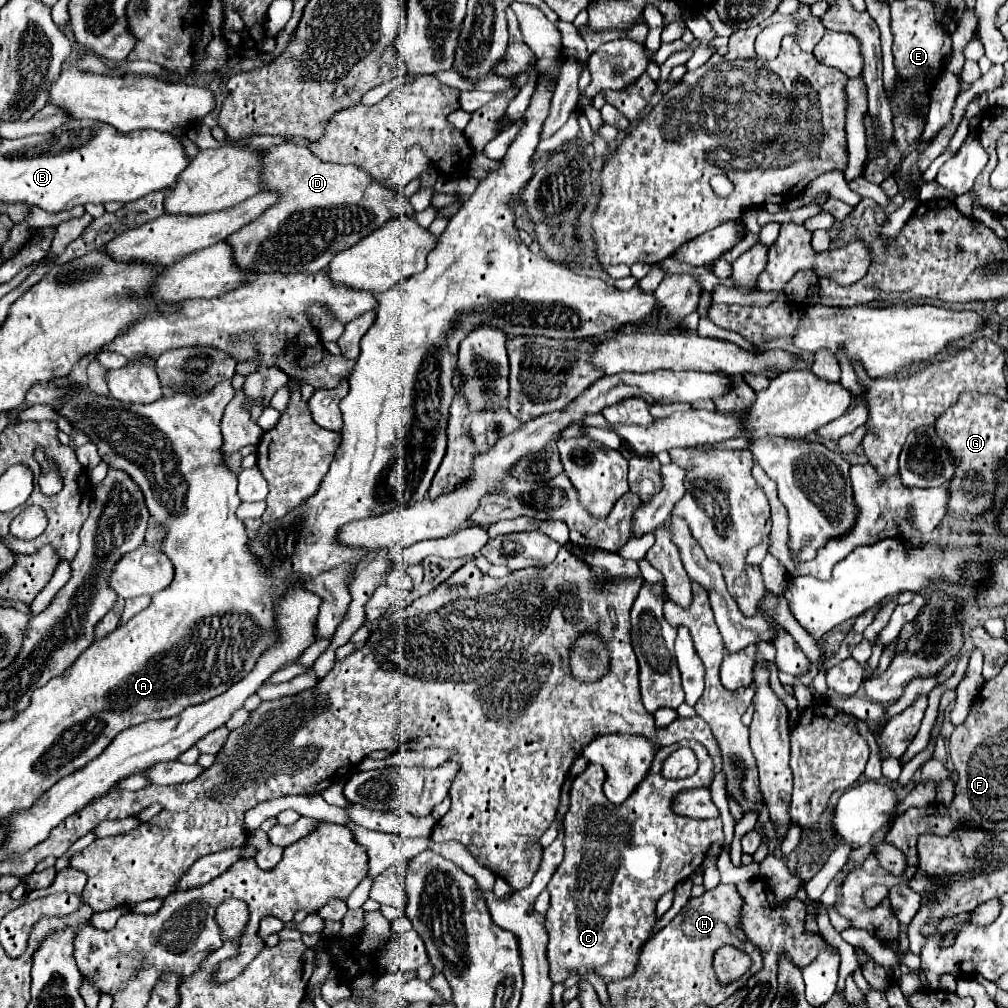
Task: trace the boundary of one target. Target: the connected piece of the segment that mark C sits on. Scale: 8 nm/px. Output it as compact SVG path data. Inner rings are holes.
M679 741L661 749L655 759L653 767L645 781L639 783L635 793L621 803L613 805L603 795L603 781L605 771L599 765L589 765L585 773L575 777L571 787L571 809L563 823L563 847L565 857L559 869L551 877L551 907L545 915L545 929L549 935L547 945L547 959L549 963L549 977L553 983L565 981L571 973L585 973L585 967L595 967L605 983L629 977L641 953L641 945L649 939L651 927L655 925L655 903L667 891L671 891L681 879L687 879L699 865L703 863L709 847L713 843L723 845L723 827L721 819L687 819L679 817L671 811L671 801L679 791L703 787L713 777L713 763L707 755L707 749L697 741ZM679 747L691 747L699 759L699 769L695 775L685 779L665 779L661 775L661 767L665 759ZM625 857L641 857L639 863L629 869L625 865Z

